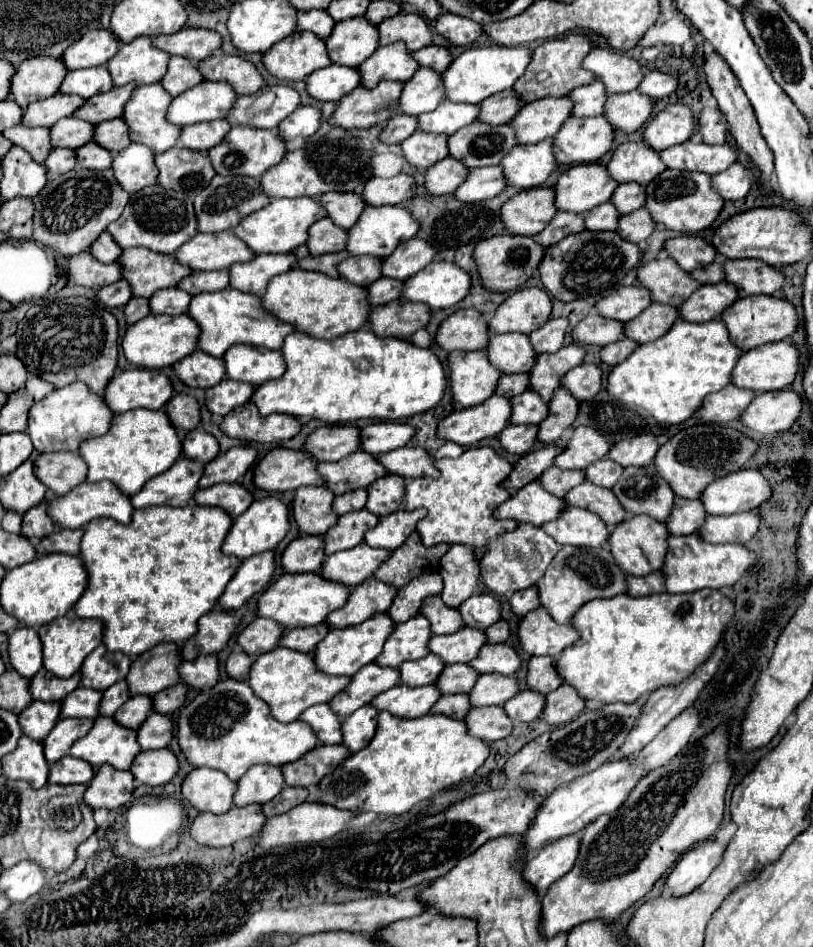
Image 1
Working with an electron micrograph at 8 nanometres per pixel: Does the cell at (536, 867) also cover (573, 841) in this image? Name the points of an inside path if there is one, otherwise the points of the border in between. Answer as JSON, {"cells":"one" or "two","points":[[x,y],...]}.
{"cells":"one","points":[[556,861]]}

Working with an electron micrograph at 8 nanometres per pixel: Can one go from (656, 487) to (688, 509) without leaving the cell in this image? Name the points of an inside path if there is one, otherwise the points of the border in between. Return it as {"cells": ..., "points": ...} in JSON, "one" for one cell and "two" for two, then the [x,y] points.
{"cells":"two","points":[[666,523],[667,518],[670,516],[671,510],[674,508],[676,497]]}

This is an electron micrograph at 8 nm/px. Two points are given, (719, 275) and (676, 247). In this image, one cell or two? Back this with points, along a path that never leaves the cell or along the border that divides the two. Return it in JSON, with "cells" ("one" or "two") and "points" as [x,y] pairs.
{"cells":"two","points":[[691,273],[693,270],[707,267],[709,264],[712,264],[714,261],[716,261],[716,259],[719,257]]}

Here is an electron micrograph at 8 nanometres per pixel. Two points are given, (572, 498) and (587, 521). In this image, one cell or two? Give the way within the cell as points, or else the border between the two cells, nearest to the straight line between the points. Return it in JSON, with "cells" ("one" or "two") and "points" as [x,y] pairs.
{"cells":"two","points":[[568,505],[594,512],[612,529]]}

